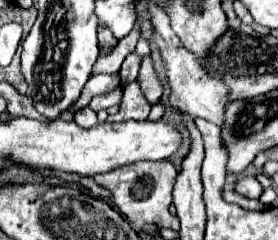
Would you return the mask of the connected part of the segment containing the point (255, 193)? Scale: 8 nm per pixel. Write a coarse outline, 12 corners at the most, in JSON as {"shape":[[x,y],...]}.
{"shape":[[240,177],[236,191],[244,197],[258,199],[262,185],[256,177]]}

